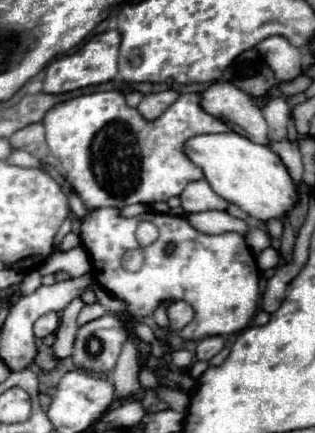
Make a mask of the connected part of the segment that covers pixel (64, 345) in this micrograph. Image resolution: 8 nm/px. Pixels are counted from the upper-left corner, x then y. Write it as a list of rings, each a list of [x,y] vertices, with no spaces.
[[[76,297],[76,299],[72,299],[72,303],[62,311],[62,323],[60,323],[58,331],[56,331],[56,343],[54,343],[54,353],[56,353],[56,357],[60,357],[60,359],[70,357],[70,353],[72,353],[74,337],[76,337],[76,331],[78,331],[76,317],[78,317],[78,313],[80,313],[82,307],[84,307],[82,297]]]

